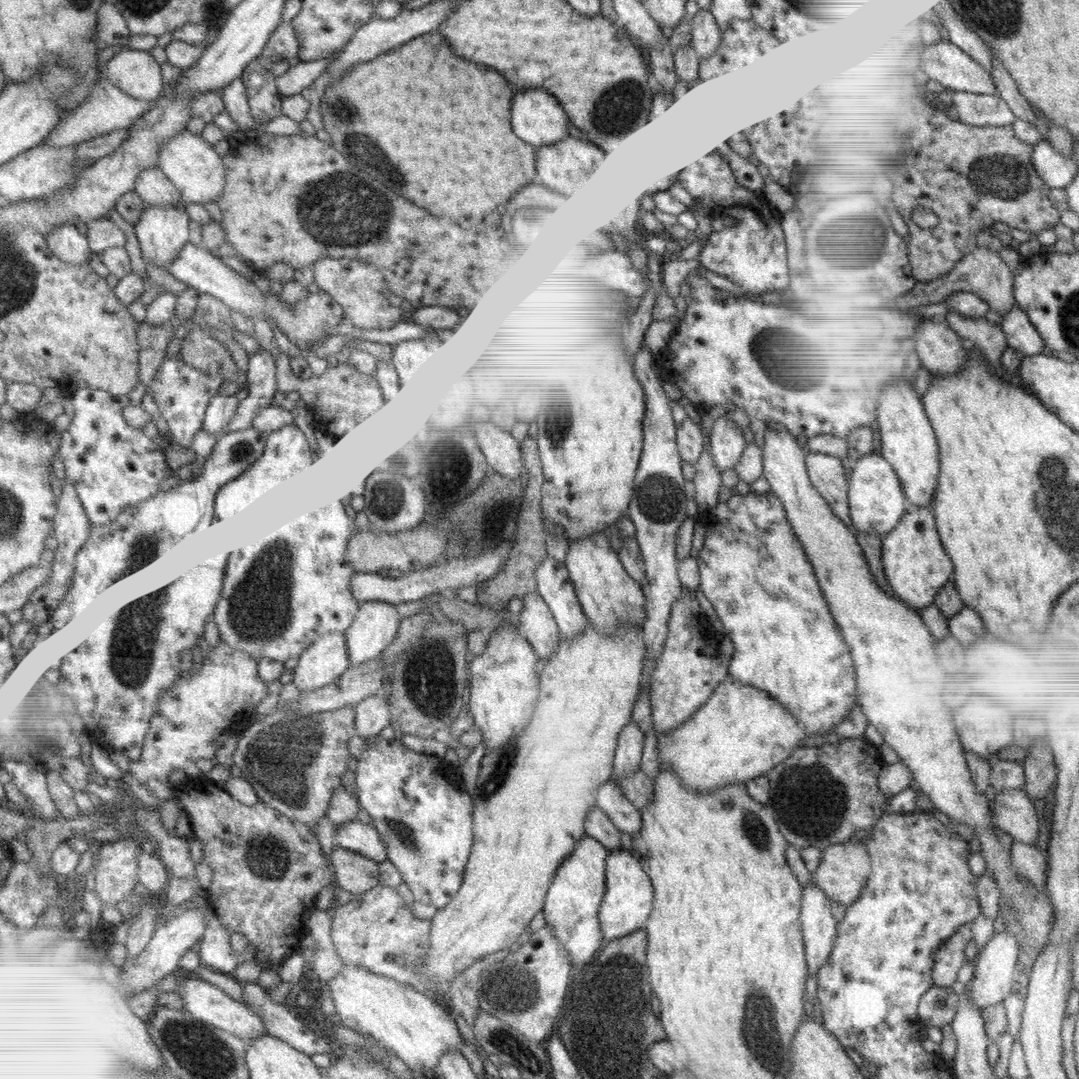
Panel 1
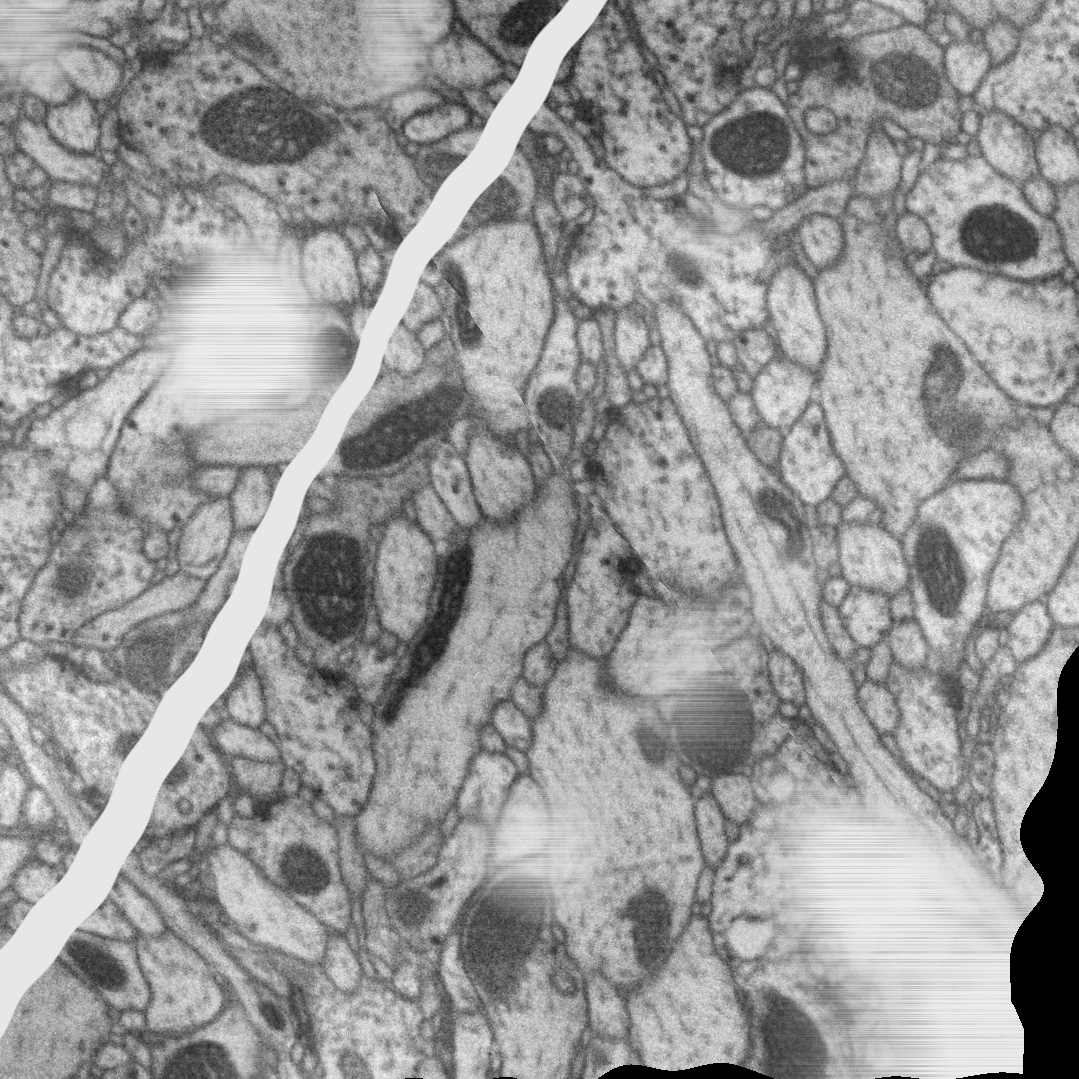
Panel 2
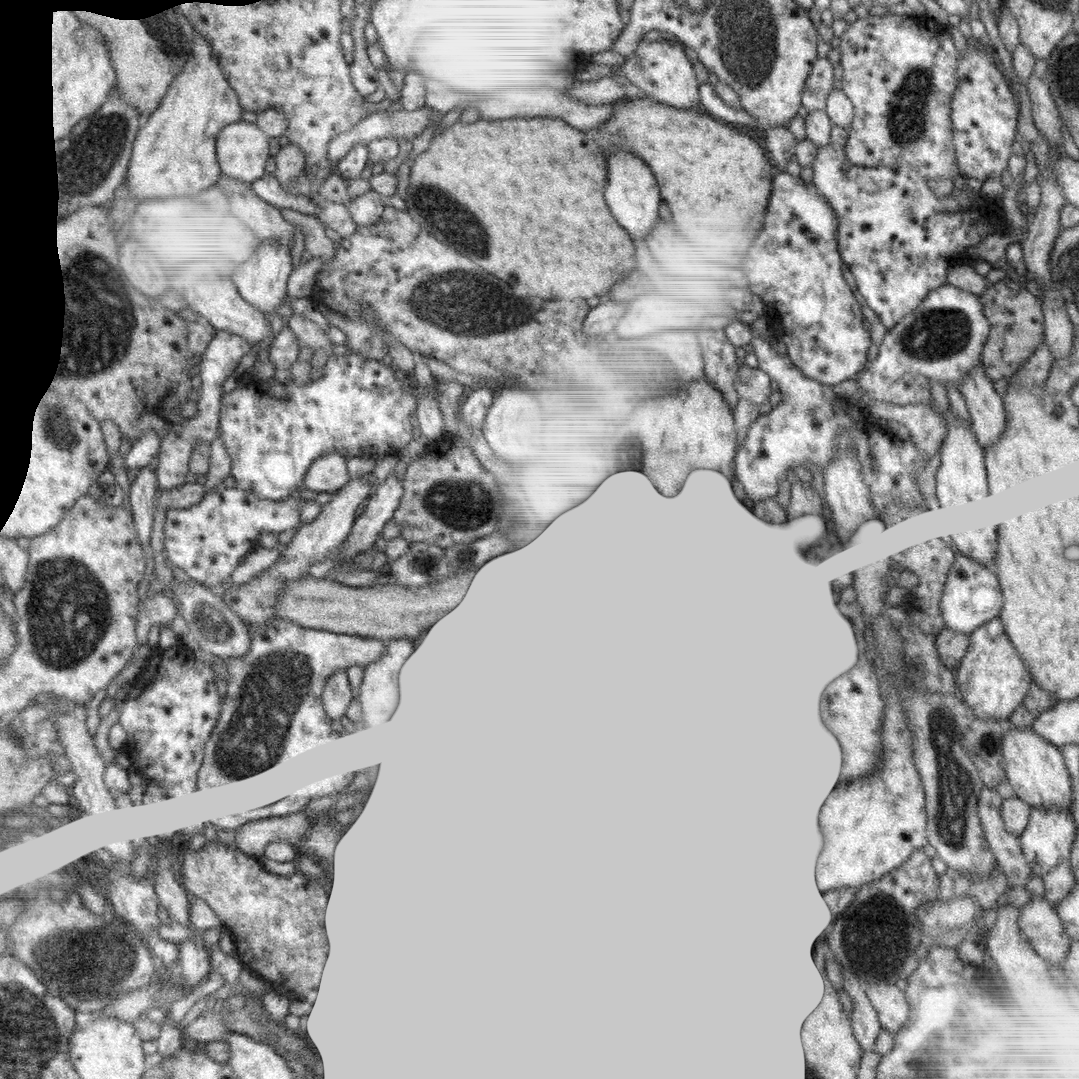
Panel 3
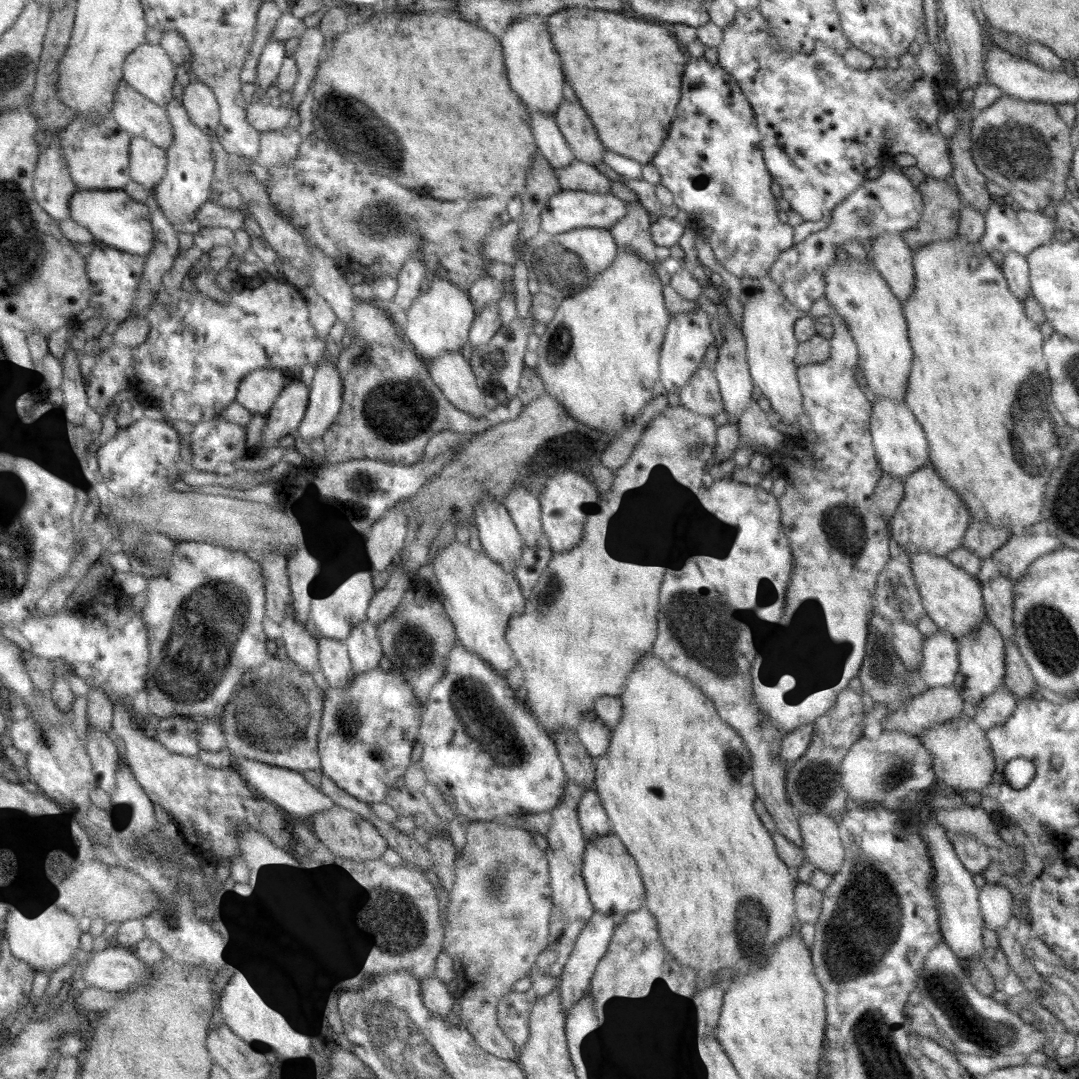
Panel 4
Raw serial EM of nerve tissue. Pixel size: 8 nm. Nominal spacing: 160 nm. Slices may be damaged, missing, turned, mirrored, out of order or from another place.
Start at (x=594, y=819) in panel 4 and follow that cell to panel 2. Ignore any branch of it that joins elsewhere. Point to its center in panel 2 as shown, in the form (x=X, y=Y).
(x=485, y=792)

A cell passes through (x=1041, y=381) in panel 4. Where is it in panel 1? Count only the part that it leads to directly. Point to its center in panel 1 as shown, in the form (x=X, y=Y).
(x=1023, y=505)

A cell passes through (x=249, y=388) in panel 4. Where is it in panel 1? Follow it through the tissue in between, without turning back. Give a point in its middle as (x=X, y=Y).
(x=221, y=409)

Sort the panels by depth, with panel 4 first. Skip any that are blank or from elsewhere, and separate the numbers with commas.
4, 3, 2, 1

